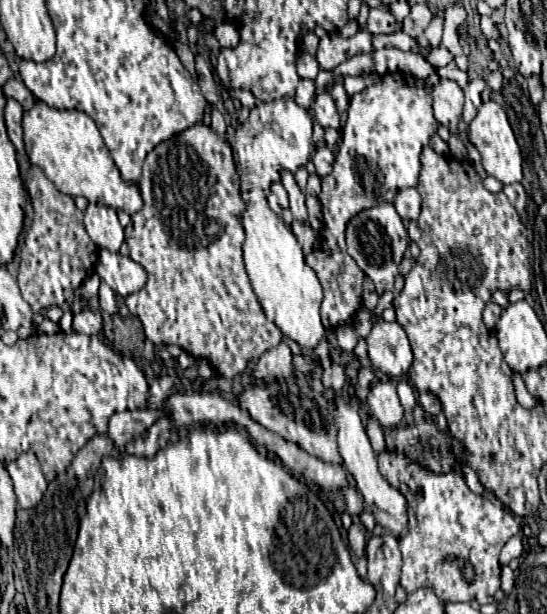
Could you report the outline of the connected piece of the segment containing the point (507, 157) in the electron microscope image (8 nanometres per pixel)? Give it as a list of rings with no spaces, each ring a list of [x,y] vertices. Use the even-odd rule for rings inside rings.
[[[488,100],[478,108],[478,114],[470,124],[470,140],[474,142],[476,150],[480,152],[482,162],[484,162],[484,170],[490,176],[500,180],[502,184],[514,184],[514,182],[522,180],[522,176],[524,176],[522,174],[524,158],[522,158],[520,146],[516,142],[516,136],[512,132],[512,126],[506,118],[506,112],[502,110],[500,104],[496,104],[494,100]]]

